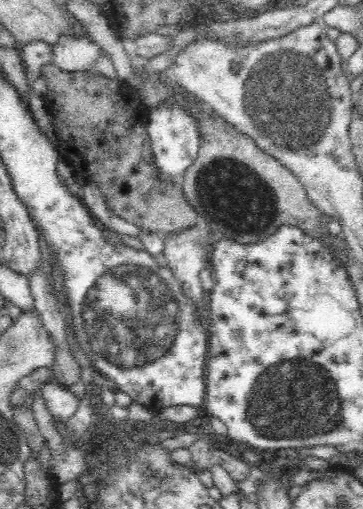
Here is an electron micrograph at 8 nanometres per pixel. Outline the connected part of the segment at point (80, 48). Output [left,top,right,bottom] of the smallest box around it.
[51,35,105,71]

